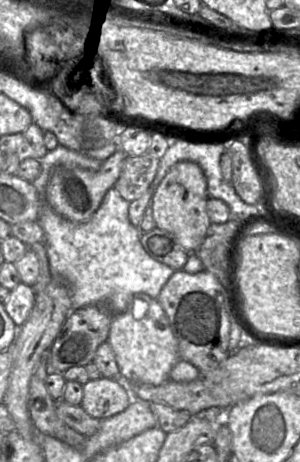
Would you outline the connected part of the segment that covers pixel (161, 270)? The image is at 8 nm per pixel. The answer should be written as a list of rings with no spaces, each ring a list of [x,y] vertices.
[[[60,144],[38,161],[41,172],[32,182],[41,199],[37,223],[44,231],[51,276],[60,276],[67,282],[72,309],[95,305],[113,315],[124,312],[136,294],[146,294],[157,299],[175,270],[146,253],[140,242],[140,229],[129,220],[130,202],[124,200],[114,186],[107,191],[90,220],[83,223],[74,223],[63,218],[45,202],[45,190],[56,166],[77,166],[97,171],[103,161],[84,156]]]

